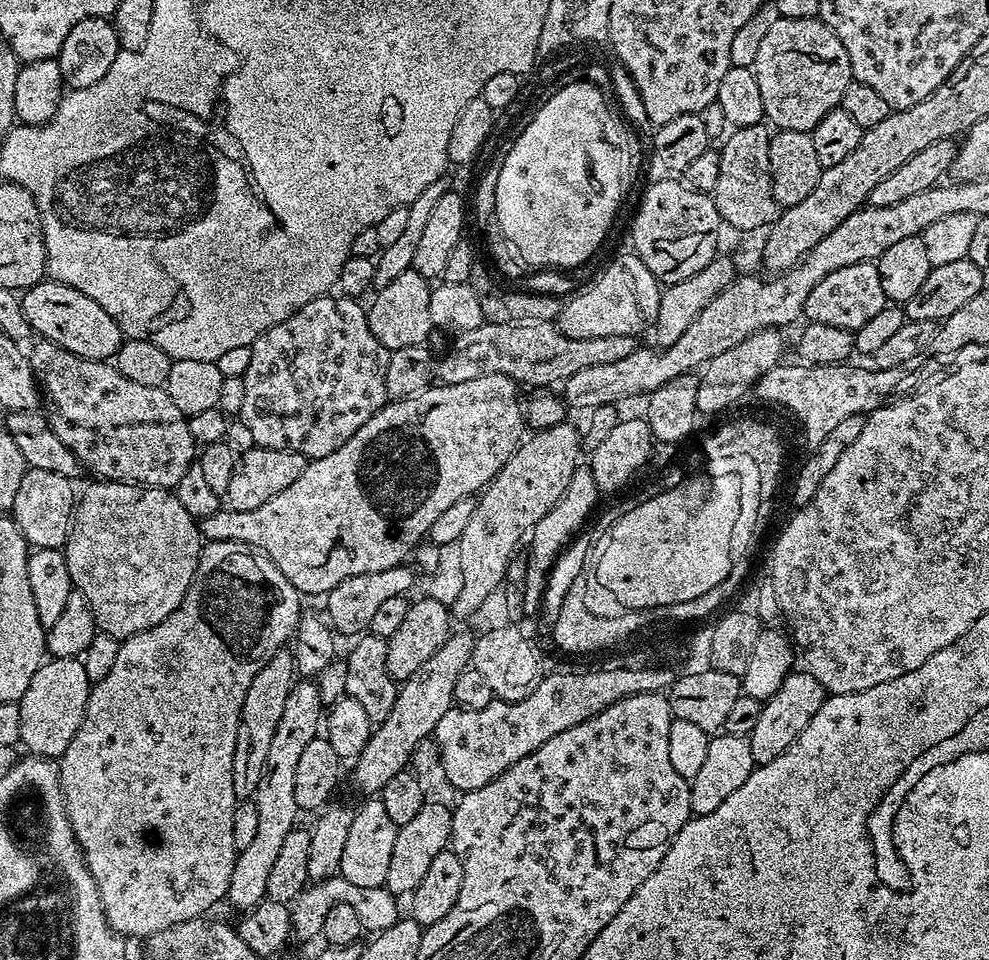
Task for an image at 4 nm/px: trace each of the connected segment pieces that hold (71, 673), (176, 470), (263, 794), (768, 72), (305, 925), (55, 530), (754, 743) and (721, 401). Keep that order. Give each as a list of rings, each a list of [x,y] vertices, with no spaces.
[[[45,659],[34,678],[30,678],[30,686],[26,686],[26,694],[22,694],[18,702],[22,714],[20,744],[28,747],[27,751],[34,756],[61,756],[66,746],[70,746],[74,734],[78,734],[78,726],[82,726],[89,687],[83,659]]]
[[[43,338],[37,339],[35,342],[37,344],[33,346],[32,352],[30,351],[30,363],[42,393],[42,411],[48,417],[48,426],[54,430],[54,434],[58,434],[58,439],[61,440],[63,445],[68,446],[72,453],[76,455],[81,466],[87,471],[89,468],[96,475],[93,477],[96,478],[118,480],[122,484],[142,484],[145,488],[175,489],[176,483],[182,478],[182,474],[197,459],[198,445],[190,434],[189,417],[184,416],[182,410],[178,410],[178,406],[174,406],[174,402],[170,402],[170,394],[164,391],[163,388],[142,386],[139,382],[130,382],[130,378],[118,374],[115,363],[102,360],[87,360],[78,354],[70,354],[70,350],[66,350],[62,346]]]
[[[300,678],[293,684],[290,694],[286,698],[286,707],[282,709],[282,718],[275,727],[274,738],[271,739],[270,750],[267,751],[266,762],[268,767],[262,774],[262,780],[258,783],[254,803],[258,806],[258,830],[246,846],[246,850],[238,853],[234,862],[234,874],[230,874],[230,886],[226,897],[227,903],[232,903],[239,910],[247,910],[255,906],[258,901],[266,897],[266,882],[270,879],[270,870],[274,867],[274,861],[278,859],[278,854],[282,851],[282,842],[286,842],[286,834],[290,834],[297,827],[296,816],[298,809],[294,802],[294,777],[298,762],[309,742],[314,742],[316,736],[322,732],[322,705],[318,686],[311,679]]]
[[[784,18],[774,22],[760,43],[758,58],[754,58],[751,69],[758,78],[767,123],[776,130],[811,133],[812,128],[818,126],[826,114],[830,114],[830,110],[840,107],[842,94],[846,94],[846,86],[853,81],[850,54],[846,54],[846,46],[838,42],[838,34],[834,34],[834,30],[830,30],[819,18]]]
[[[339,874],[331,876],[329,880],[313,883],[305,887],[296,897],[291,909],[292,930],[295,939],[312,940],[324,931],[328,908],[335,904],[349,904],[354,906],[354,914],[358,914],[358,922],[365,933],[375,934],[394,926],[396,920],[401,919],[401,901],[392,891],[384,886],[354,886],[354,882],[346,882],[346,878]]]
[[[37,468],[25,471],[18,485],[18,494],[14,494],[10,515],[24,536],[24,541],[32,548],[63,549],[68,540],[68,531],[72,528],[72,513],[78,499],[77,493],[72,493],[72,487],[73,481],[62,478],[62,474]]]
[[[792,670],[782,682],[780,688],[768,700],[764,701],[762,715],[758,717],[758,722],[754,725],[754,730],[747,736],[750,742],[750,754],[754,754],[754,762],[757,766],[774,762],[778,754],[782,754],[810,726],[810,718],[818,714],[818,710],[823,706],[826,693],[822,682],[814,678],[807,670]]]
[[[763,328],[761,332],[750,334],[750,338],[738,342],[738,346],[730,346],[730,350],[722,350],[722,354],[709,360],[703,371],[699,373],[697,413],[724,412],[731,404],[738,403],[747,392],[749,395],[762,378],[762,374],[766,374],[781,363],[784,334],[778,328]]]

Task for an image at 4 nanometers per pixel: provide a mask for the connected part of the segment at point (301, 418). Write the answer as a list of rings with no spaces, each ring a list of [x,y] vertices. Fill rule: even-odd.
[[[339,294],[319,296],[314,298],[314,302],[306,302],[306,306],[302,306],[302,310],[290,314],[290,318],[270,326],[270,330],[266,330],[250,345],[252,349],[250,366],[246,366],[246,374],[244,375],[246,395],[242,402],[239,419],[251,431],[255,447],[269,448],[270,450],[290,450],[294,454],[302,454],[308,461],[317,460],[334,450],[338,450],[338,446],[342,446],[342,442],[346,442],[346,438],[354,438],[354,434],[358,434],[358,430],[362,430],[362,426],[366,426],[366,422],[370,422],[373,414],[384,407],[388,400],[386,394],[386,366],[388,365],[390,349],[382,346],[382,342],[378,342],[378,338],[374,338],[374,330],[370,330],[365,305],[363,303],[360,305],[360,303],[359,299],[351,296]]]

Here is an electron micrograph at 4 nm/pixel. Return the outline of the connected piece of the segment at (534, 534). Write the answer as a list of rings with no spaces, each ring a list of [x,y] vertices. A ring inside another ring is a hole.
[[[582,462],[576,466],[574,474],[571,475],[570,483],[563,491],[562,498],[547,512],[545,518],[540,519],[532,528],[528,536],[530,550],[526,554],[526,589],[523,591],[521,608],[525,615],[535,615],[541,609],[541,601],[551,568],[564,548],[570,544],[573,536],[580,530],[578,528],[585,522],[598,498],[600,498],[600,491],[597,483],[594,482],[591,465]]]

